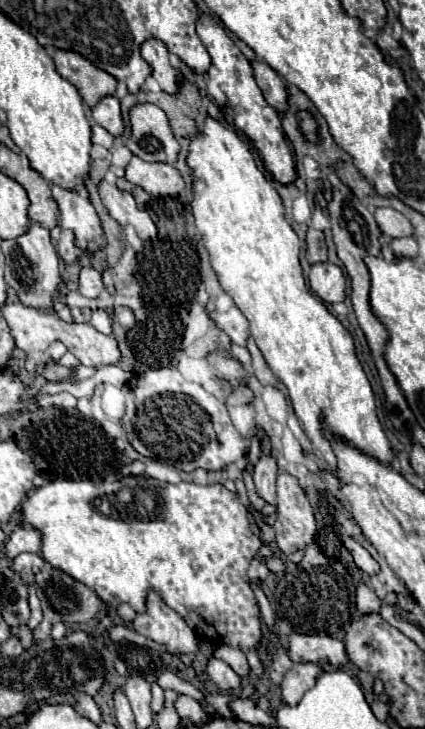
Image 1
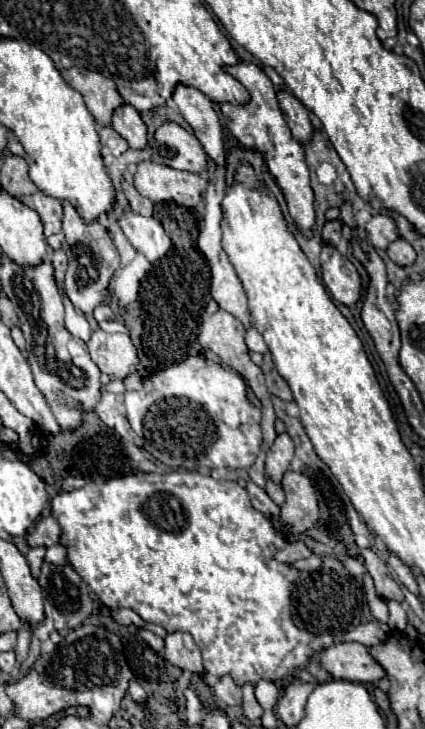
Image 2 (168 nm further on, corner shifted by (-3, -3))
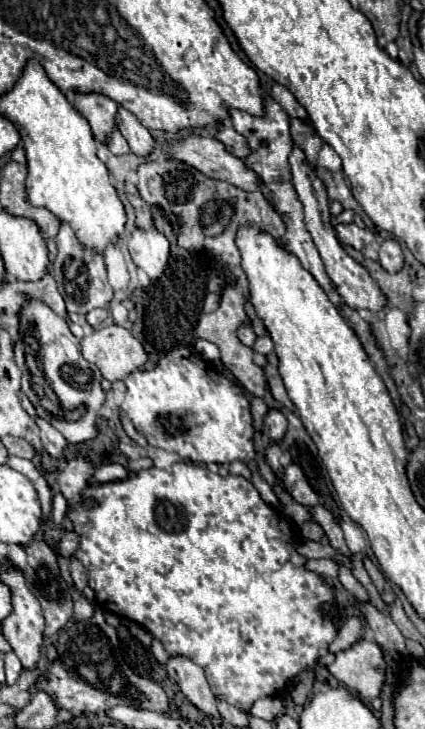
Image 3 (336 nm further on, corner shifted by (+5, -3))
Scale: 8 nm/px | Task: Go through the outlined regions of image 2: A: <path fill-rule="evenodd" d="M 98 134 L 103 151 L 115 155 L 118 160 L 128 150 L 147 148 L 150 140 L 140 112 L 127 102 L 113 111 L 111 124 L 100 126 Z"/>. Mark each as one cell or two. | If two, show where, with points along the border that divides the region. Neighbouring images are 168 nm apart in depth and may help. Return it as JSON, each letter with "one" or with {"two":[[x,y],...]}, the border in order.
{"A":{"two":[[109,126],[126,142],[130,149]]}}

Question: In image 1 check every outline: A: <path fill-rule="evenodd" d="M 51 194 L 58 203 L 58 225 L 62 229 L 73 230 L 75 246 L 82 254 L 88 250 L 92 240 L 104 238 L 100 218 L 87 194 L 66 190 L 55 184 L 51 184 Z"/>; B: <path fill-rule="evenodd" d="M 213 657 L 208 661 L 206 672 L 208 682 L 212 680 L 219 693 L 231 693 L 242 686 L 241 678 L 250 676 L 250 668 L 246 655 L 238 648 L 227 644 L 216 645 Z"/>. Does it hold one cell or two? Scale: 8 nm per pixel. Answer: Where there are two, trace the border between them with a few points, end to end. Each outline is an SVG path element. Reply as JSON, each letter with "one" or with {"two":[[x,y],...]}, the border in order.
{"A":"one","B":{"two":[[214,656],[225,661],[241,677]]}}

